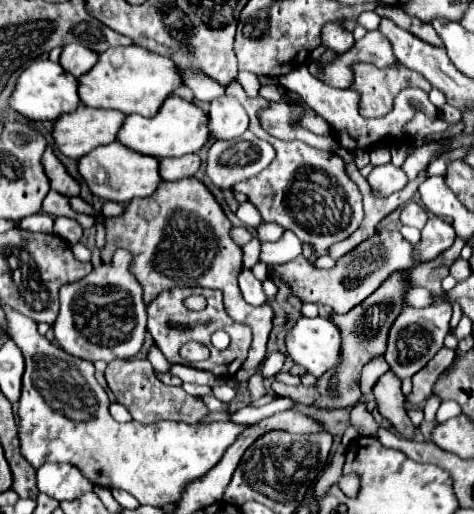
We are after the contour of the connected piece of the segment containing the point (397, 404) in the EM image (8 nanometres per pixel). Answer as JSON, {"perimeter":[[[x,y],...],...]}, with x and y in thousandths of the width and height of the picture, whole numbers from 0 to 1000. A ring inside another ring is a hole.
{"perimeter":[[[810,726],[797,745],[789,749],[789,772],[797,784],[797,800],[827,819],[831,835],[857,850],[857,854],[873,854],[878,846],[878,831],[869,827],[869,819],[857,807],[857,792],[852,792],[852,768],[844,761],[844,737],[831,726]]]}

